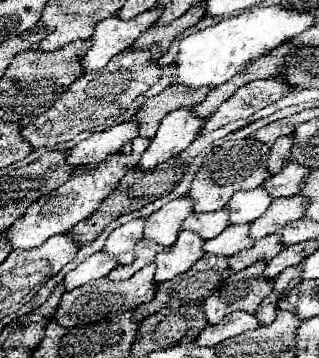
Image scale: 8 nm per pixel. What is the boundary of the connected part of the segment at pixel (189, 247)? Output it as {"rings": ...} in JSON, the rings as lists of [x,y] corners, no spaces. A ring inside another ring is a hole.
{"rings":[[[183,230],[177,242],[171,246],[171,252],[161,252],[155,258],[157,272],[155,282],[165,282],[175,278],[177,274],[187,272],[199,258],[203,258],[203,238],[195,232]]]}

